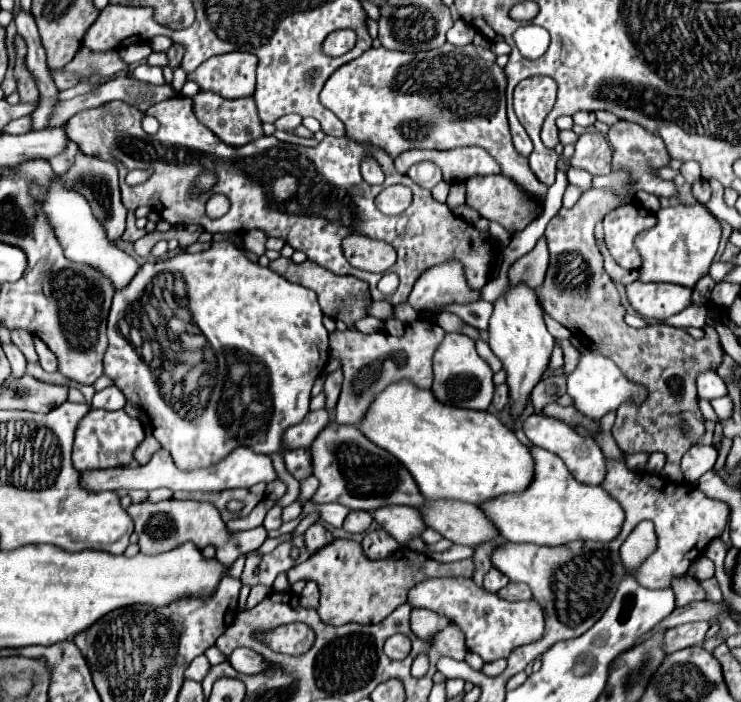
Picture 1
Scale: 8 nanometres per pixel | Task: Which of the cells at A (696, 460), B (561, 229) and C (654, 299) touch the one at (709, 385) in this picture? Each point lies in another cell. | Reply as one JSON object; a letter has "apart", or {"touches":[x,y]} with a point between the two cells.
{"A":"apart","B":{"touches":[695,379]},"C":"apart"}

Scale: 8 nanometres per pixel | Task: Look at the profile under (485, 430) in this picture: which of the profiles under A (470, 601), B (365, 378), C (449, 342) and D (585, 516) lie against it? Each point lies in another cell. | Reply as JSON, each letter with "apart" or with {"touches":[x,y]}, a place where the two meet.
{"A":"apart","B":{"touches":[385,388]},"C":{"touches":[454,405]},"D":{"touches":[521,489]}}

